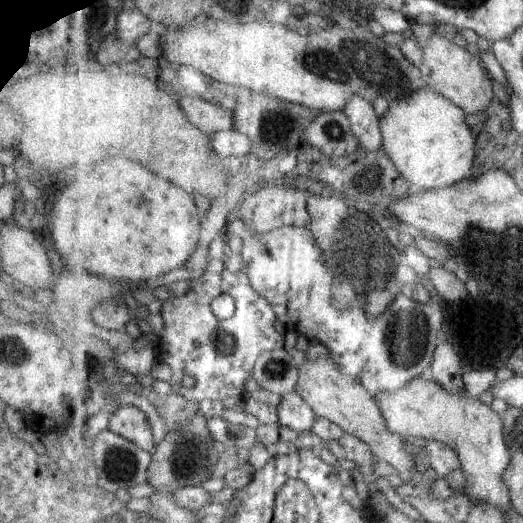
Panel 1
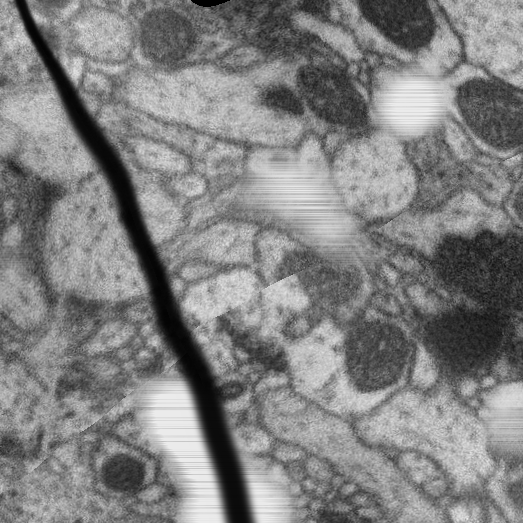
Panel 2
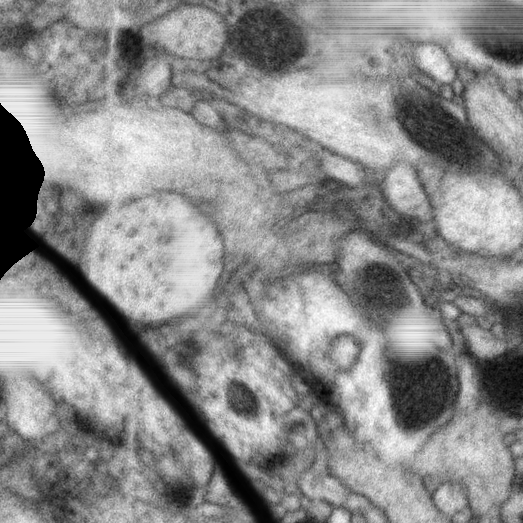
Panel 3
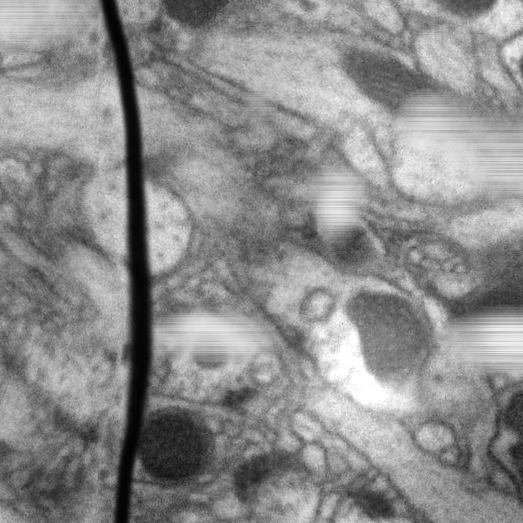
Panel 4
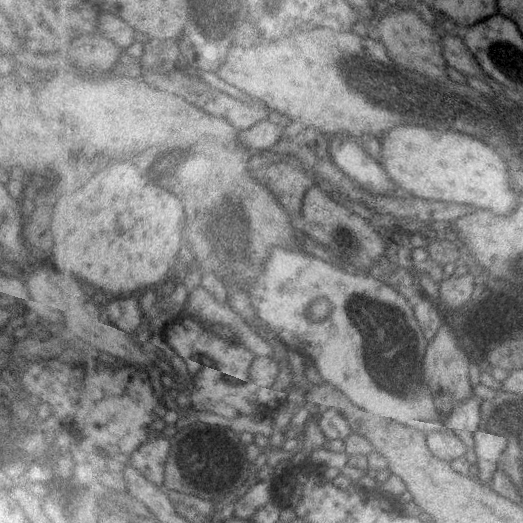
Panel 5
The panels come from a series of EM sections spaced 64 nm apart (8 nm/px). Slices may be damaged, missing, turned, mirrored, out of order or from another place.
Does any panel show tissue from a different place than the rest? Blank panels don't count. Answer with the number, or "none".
none

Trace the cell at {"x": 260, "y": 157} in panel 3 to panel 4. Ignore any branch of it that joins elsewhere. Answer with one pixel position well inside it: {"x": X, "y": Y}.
{"x": 230, "y": 113}

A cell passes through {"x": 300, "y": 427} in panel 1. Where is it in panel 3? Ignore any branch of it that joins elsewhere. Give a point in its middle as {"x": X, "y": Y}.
{"x": 315, "y": 488}

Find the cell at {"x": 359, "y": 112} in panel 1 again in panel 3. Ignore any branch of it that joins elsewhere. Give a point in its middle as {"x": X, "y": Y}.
{"x": 402, "y": 187}

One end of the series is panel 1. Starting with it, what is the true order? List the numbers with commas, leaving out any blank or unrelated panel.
1, 2, 3, 4, 5

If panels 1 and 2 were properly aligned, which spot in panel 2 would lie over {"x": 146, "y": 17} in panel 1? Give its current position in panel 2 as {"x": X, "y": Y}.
{"x": 87, "y": 53}

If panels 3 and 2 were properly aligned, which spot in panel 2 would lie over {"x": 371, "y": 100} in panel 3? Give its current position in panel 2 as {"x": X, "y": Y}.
{"x": 279, "y": 83}

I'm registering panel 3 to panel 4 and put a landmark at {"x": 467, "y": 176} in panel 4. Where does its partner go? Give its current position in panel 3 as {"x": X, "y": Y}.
{"x": 517, "y": 231}

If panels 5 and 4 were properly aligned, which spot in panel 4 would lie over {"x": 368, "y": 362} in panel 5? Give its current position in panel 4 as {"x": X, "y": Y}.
{"x": 370, "y": 359}

